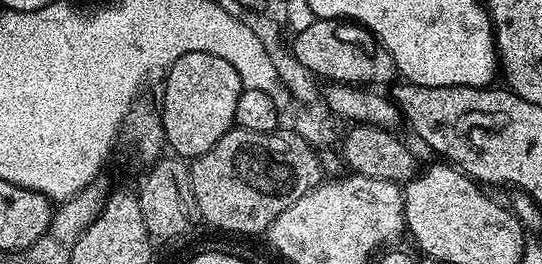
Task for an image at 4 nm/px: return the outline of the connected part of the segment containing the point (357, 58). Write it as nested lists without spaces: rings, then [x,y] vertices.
[[[314,18],[307,29],[296,32],[292,38],[291,55],[318,80],[329,79],[325,81],[333,85],[381,85],[377,83],[389,83],[398,74],[391,53],[360,23]]]

